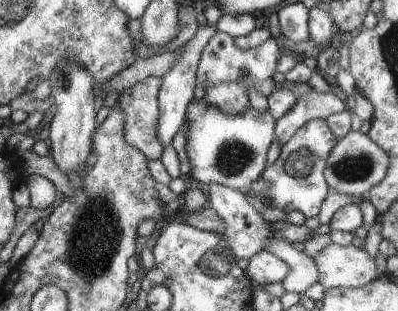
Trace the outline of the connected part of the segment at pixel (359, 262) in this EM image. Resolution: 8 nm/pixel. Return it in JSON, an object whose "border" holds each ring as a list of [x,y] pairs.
{"border":[[[325,245],[312,258],[319,275],[318,282],[326,288],[344,286],[357,288],[377,278],[374,258],[365,249],[347,246]]]}

